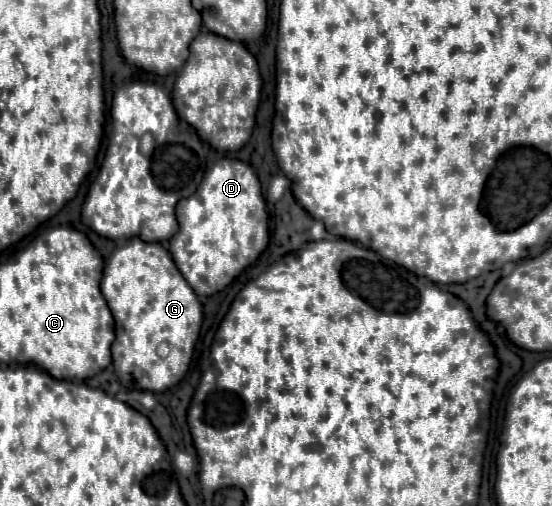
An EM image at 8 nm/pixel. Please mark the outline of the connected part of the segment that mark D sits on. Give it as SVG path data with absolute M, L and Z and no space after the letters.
M221 159L203 177L195 195L177 203L179 233L169 251L197 295L213 295L225 289L269 243L269 217L261 183L251 165L237 159Z

